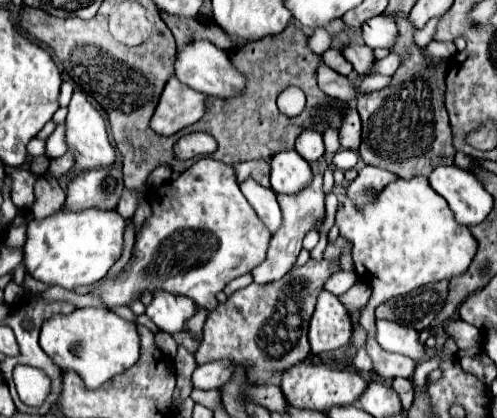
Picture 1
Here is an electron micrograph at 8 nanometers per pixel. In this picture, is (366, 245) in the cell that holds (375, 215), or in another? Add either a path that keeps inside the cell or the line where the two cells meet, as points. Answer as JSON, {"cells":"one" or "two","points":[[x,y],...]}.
{"cells":"one","points":[[367,230]]}

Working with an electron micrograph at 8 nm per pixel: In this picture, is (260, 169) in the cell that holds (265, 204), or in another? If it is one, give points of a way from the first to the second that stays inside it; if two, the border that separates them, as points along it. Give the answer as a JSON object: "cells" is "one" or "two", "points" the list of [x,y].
{"cells":"two","points":[[240,184],[244,183],[244,181],[247,180],[254,180],[256,181],[256,183],[262,185],[262,187],[271,188]]}

